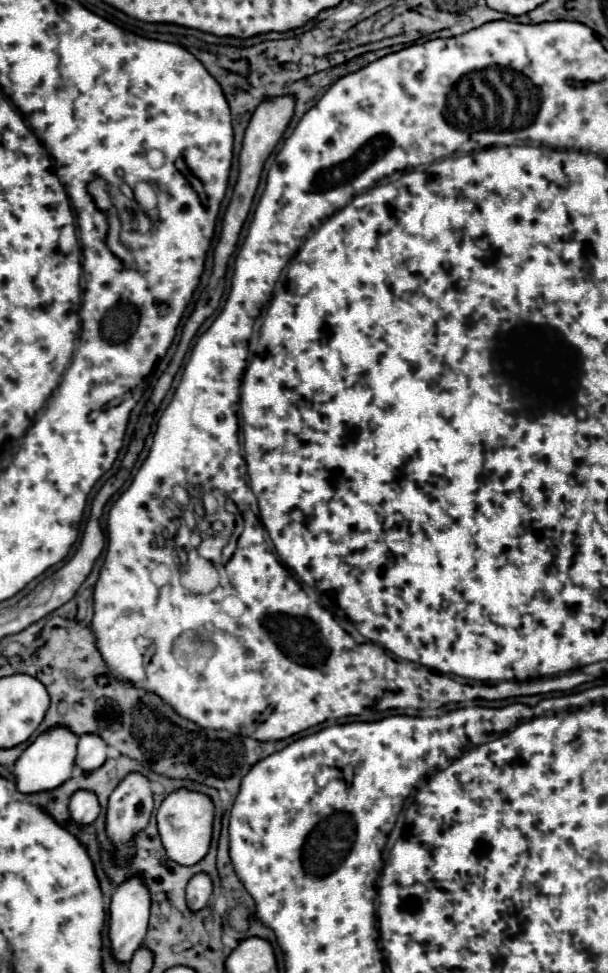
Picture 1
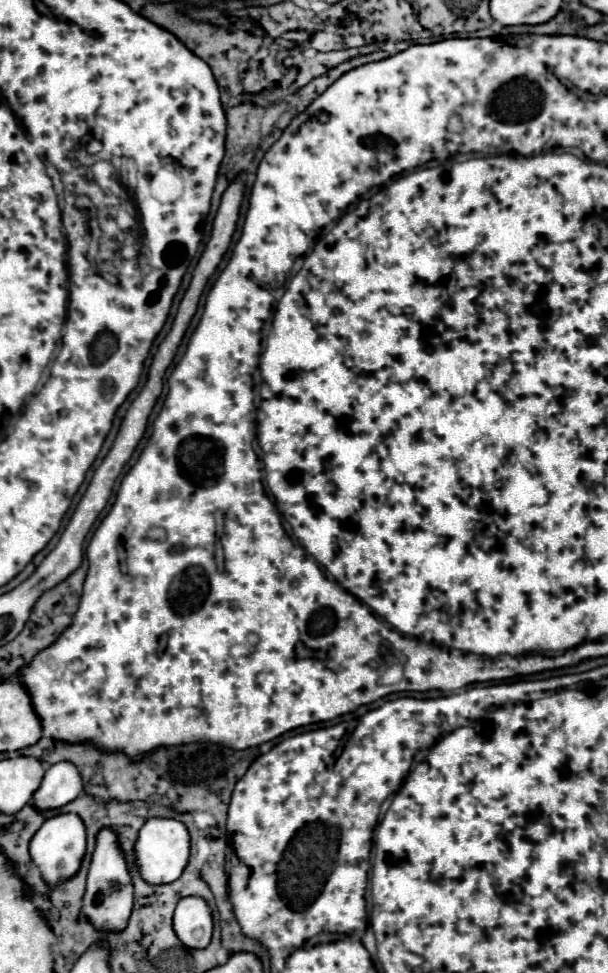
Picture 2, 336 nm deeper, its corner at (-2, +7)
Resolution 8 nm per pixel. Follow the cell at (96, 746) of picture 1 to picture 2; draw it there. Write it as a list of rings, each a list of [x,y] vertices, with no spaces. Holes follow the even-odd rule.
[[[58,762],[58,766],[50,766],[44,772],[44,778],[32,796],[32,806],[36,810],[52,810],[72,802],[80,794],[82,778],[78,778],[78,770],[74,770],[70,762]]]

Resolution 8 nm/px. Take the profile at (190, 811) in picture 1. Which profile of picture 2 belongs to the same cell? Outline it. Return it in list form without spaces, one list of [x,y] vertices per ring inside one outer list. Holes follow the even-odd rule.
[[[148,818],[146,824],[140,828],[138,840],[134,844],[134,864],[142,880],[154,886],[168,884],[180,878],[184,866],[188,864],[188,854],[190,854],[190,834],[182,822],[170,818]]]

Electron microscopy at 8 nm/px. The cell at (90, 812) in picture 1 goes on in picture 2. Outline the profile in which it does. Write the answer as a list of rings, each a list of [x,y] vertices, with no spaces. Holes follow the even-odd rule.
[[[62,814],[46,820],[40,830],[34,834],[30,840],[30,858],[36,862],[42,880],[50,886],[56,888],[70,880],[82,866],[82,858],[86,852],[86,828],[84,822],[76,814]]]

